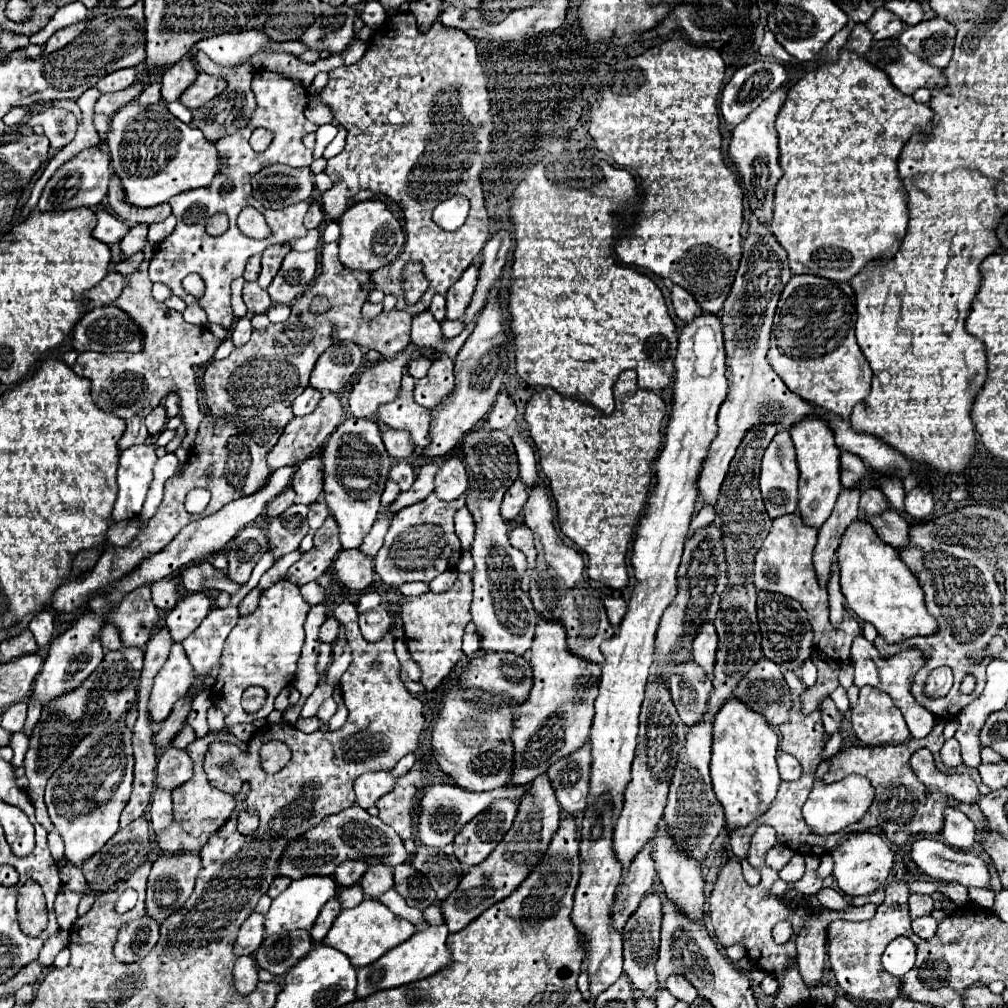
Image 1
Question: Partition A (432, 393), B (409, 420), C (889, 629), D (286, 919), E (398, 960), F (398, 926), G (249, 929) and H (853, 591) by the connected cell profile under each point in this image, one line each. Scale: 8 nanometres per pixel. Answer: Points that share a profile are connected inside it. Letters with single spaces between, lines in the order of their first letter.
A
B
C H
D
E
F
G

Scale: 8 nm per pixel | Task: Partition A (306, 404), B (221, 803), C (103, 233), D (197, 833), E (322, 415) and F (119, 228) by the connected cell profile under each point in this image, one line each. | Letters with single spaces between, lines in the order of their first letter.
A
B D
C F
E

